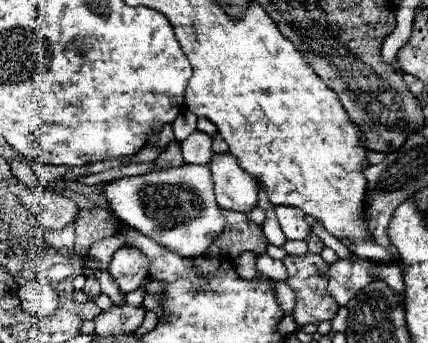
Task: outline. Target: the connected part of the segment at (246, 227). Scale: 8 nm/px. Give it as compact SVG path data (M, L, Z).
M222 209L226 217L226 227L222 235L208 247L208 257L224 257L224 259L236 259L244 251L264 253L268 241L262 241L262 231L256 223L252 223L244 213L234 213Z

